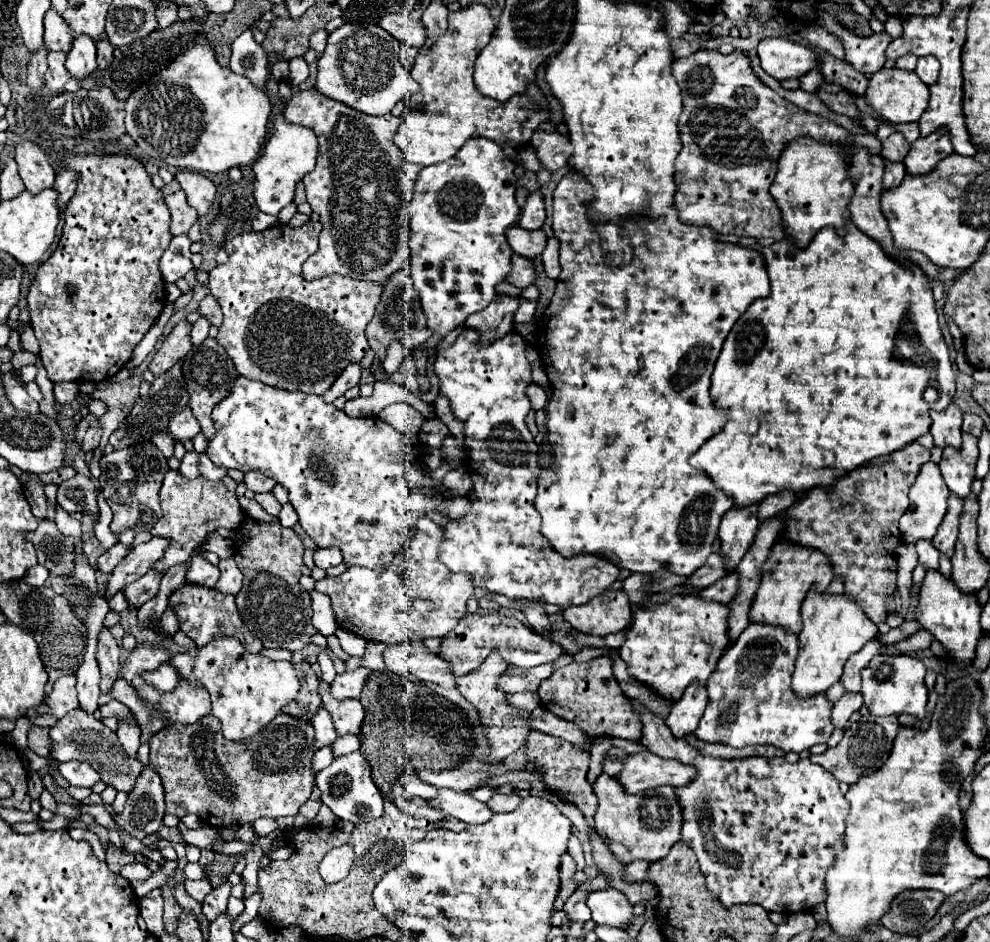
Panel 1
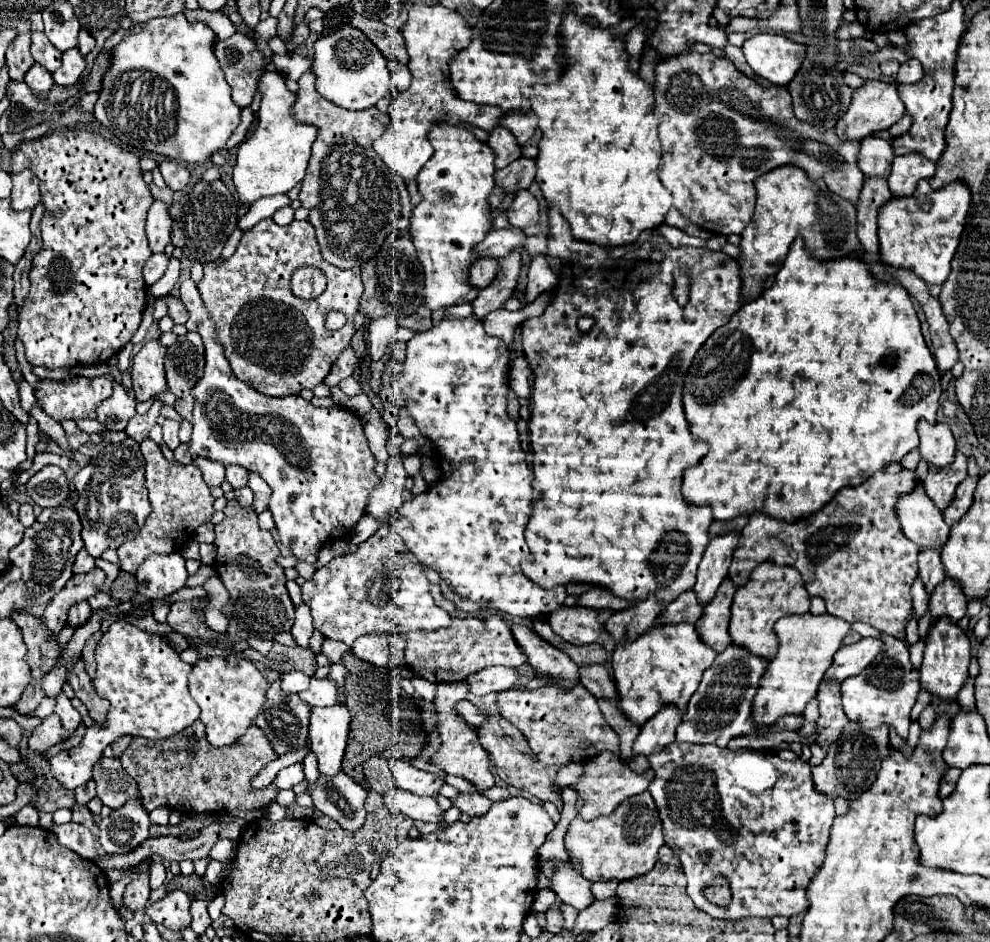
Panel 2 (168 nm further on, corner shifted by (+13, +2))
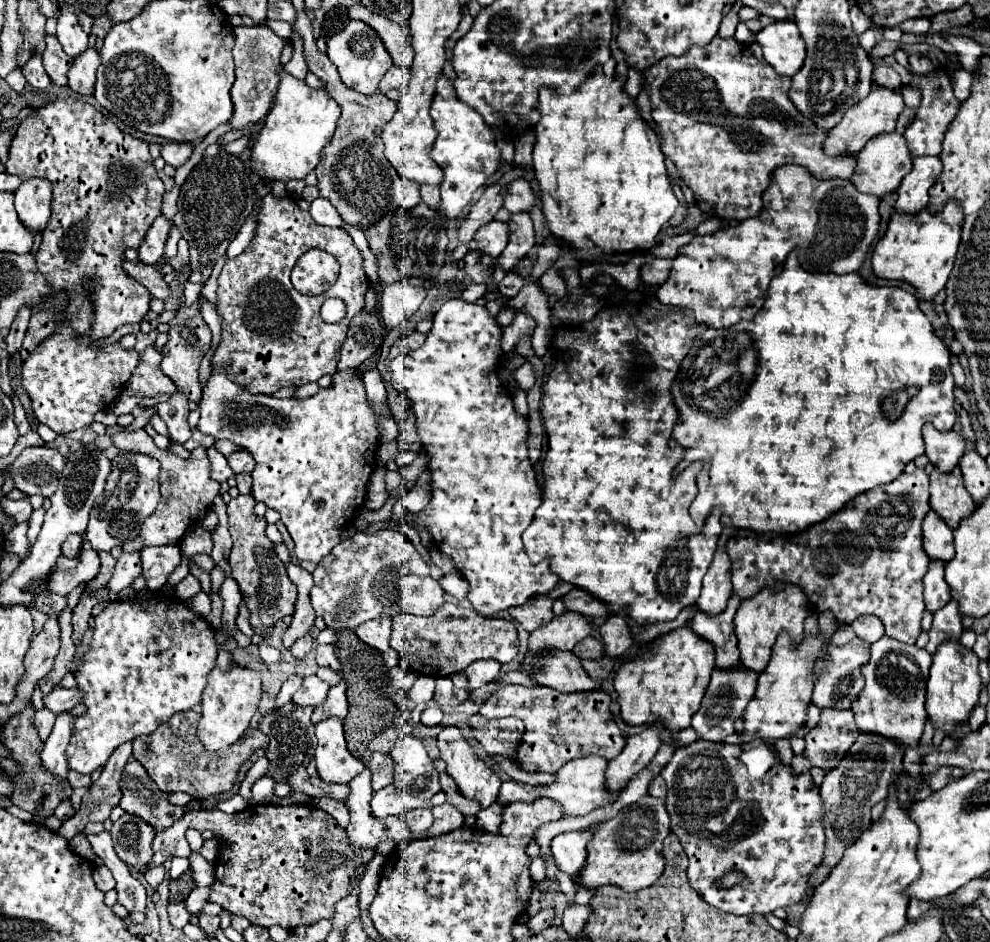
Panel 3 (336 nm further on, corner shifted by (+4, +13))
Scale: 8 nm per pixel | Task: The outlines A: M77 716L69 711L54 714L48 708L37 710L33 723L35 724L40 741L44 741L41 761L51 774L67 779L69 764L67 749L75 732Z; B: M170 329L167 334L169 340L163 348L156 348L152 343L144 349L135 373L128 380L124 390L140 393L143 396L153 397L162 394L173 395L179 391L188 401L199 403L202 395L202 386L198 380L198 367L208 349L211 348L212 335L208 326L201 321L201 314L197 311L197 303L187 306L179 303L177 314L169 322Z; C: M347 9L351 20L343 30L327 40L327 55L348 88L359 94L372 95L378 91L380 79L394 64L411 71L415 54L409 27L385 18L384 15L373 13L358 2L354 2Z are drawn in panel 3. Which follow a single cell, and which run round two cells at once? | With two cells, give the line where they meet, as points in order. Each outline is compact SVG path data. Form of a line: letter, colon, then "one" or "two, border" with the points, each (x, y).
A: two, border (57, 715), (51, 728), (45, 741)
B: two, border (163, 348), (164, 354), (161, 359), (160, 369), (176, 386), (177, 390)
C: two, border (351, 19), (364, 21), (376, 32), (394, 63)

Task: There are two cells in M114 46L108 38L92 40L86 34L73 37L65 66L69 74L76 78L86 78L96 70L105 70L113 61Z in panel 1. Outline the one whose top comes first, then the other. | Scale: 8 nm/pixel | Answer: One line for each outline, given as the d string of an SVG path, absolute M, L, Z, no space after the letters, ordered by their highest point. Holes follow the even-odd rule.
M86 34L73 37L65 66L76 78L86 78L97 70L97 47L95 40Z
M101 37L95 42L97 47L97 70L105 70L113 61L115 48L106 37Z

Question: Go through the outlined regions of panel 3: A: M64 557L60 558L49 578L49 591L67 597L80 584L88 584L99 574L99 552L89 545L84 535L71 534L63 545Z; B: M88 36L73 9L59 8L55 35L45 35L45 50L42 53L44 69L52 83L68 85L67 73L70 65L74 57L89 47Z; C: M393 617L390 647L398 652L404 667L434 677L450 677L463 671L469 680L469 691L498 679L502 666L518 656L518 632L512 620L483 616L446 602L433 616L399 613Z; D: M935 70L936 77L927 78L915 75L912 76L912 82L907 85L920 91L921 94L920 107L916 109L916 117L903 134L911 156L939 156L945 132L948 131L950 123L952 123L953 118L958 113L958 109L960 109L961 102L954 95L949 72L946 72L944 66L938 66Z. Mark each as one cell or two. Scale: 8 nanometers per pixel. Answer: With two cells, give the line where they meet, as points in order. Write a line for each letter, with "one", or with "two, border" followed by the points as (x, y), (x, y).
A: two, border (84, 538), (79, 556), (75, 558), (64, 557)
B: two, border (55, 35), (63, 51), (73, 58)
C: two, border (502, 665), (496, 659), (487, 657), (472, 661), (462, 670)
D: one

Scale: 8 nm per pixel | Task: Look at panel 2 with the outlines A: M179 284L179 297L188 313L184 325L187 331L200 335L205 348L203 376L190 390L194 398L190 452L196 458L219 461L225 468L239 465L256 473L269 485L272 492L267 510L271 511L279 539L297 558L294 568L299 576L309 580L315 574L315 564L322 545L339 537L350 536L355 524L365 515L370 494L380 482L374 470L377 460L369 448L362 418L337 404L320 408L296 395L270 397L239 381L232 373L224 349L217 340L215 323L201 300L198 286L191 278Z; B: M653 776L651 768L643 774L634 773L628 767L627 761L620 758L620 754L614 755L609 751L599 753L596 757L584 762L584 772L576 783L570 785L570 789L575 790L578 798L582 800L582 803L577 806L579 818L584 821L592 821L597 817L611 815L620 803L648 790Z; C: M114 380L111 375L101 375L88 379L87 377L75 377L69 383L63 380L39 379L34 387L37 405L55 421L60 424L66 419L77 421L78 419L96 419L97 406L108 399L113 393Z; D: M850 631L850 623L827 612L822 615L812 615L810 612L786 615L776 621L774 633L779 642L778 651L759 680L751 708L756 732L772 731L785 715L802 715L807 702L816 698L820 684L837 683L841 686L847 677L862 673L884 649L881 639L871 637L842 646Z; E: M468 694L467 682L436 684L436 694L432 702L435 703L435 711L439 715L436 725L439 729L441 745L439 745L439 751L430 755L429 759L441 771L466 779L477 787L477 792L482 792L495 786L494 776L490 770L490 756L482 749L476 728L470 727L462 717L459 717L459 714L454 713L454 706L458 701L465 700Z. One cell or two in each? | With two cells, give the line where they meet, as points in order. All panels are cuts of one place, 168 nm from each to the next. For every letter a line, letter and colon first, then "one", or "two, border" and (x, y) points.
A: one
B: one
C: one
D: two, border (841, 645), (834, 653), (831, 664), (824, 672), (821, 680), (822, 683)
E: one

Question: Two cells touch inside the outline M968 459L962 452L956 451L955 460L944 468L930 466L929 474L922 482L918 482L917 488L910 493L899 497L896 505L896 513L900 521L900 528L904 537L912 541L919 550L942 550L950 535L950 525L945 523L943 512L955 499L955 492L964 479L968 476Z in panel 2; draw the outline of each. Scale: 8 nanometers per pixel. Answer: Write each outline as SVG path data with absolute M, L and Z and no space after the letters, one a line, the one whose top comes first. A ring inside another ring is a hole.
M956 451L955 460L944 468L930 466L929 474L923 479L923 489L927 498L933 501L939 511L944 512L955 499L955 492L968 476L968 459L962 452Z
M922 482L910 493L899 497L896 513L904 537L919 550L942 550L950 535L950 525L945 523L943 512L927 498Z

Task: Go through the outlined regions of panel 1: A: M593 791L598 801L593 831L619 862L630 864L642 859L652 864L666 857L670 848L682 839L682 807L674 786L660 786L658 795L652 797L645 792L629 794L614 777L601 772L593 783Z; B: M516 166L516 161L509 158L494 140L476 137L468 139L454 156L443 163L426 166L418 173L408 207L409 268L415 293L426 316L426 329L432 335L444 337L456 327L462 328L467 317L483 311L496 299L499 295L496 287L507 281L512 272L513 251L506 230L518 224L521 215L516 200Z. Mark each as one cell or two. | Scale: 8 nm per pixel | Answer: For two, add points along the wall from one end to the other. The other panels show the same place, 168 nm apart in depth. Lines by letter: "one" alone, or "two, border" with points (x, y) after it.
A: one
B: one

